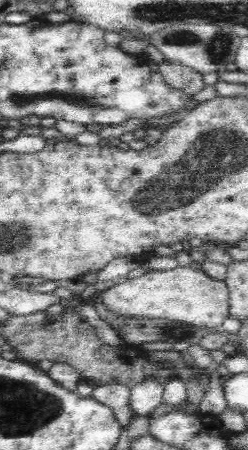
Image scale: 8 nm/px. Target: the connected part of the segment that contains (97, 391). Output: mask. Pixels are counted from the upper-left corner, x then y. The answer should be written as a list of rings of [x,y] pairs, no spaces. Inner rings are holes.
[[[119,383],[98,385],[93,388],[92,398],[109,406],[114,411],[114,416],[121,427],[126,430],[133,421],[133,414],[130,408],[130,388]]]

